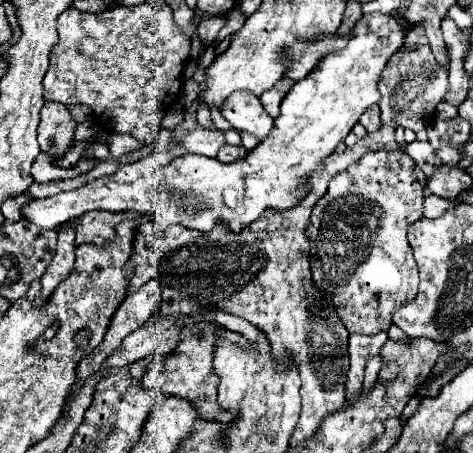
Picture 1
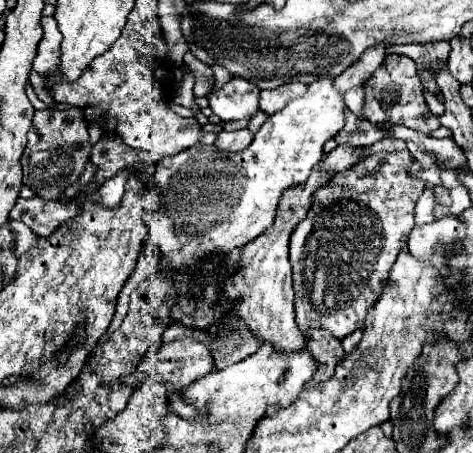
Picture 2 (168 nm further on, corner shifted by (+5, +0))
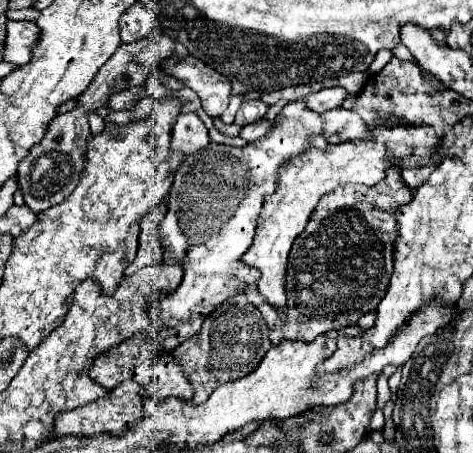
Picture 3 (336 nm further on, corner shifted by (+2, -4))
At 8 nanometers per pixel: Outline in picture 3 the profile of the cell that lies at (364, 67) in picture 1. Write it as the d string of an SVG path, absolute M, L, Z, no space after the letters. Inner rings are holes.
M290 102L276 116L272 130L252 144L234 148L210 142L206 148L184 156L166 196L168 212L160 222L164 260L178 260L184 278L176 292L158 296L158 302L148 308L148 316L156 326L174 330L174 334L150 338L156 350L174 350L192 338L214 308L260 280L256 270L244 268L241 258L252 245L264 198L276 192L280 168L294 156L310 152L314 148L310 136L322 132L324 120L318 112L306 108L304 102Z

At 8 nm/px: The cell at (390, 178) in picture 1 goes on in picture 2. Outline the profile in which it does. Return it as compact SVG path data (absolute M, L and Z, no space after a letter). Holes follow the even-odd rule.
M401 150L401 152L393 152L393 154L373 154L373 156L369 156L369 158L361 160L361 162L357 162L357 164L355 164L353 168L349 168L347 172L337 174L337 178L335 178L329 186L321 188L321 190L315 194L315 202L313 202L311 210L307 212L305 220L301 220L301 222L297 224L297 228L295 228L293 234L291 234L291 242L289 242L289 262L291 262L291 266L293 266L293 288L295 288L295 310L297 310L299 316L303 316L303 320L297 320L297 324L299 324L299 328L301 328L303 332L307 332L309 328L325 328L325 330L329 330L329 328L327 328L329 324L323 322L323 320L327 320L329 314L333 316L333 318L331 318L331 324L335 322L335 330L333 330L333 326L331 326L331 332L335 334L337 340L343 340L343 338L345 338L347 334L351 334L355 328L363 328L365 314L367 314L369 306L373 306L373 304L379 300L381 288L383 288L385 278L387 278L387 272L389 272L391 264L395 262L397 254L407 248L407 236L409 236L409 232L411 232L413 226L415 226L415 224L413 224L415 202L417 202L419 196L423 194L425 182L423 182L421 178L415 178L415 176L409 174L409 166L411 166L411 164L413 164L413 158L411 158L409 150Z

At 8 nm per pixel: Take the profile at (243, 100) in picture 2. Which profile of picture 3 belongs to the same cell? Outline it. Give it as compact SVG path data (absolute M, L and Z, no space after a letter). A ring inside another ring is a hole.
M170 56L170 60L166 60L164 66L174 78L178 78L184 86L192 88L200 96L202 108L210 118L222 116L232 96L232 86L226 76L212 72L212 68L200 64L200 60L196 60L194 56L188 56L186 60Z

